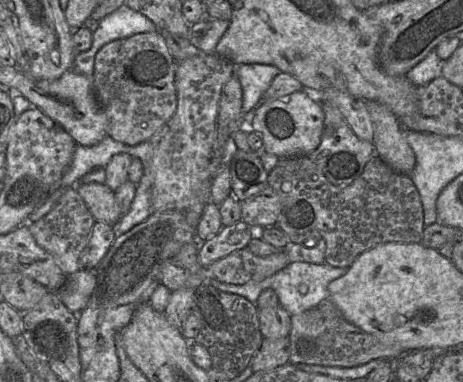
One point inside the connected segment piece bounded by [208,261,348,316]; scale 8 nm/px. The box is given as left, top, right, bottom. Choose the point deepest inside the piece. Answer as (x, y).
(317, 277)

